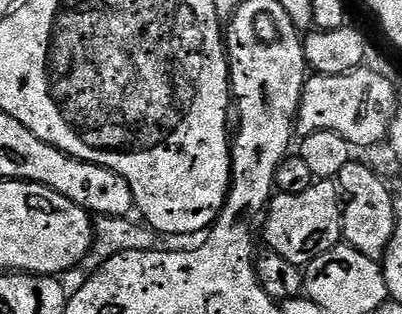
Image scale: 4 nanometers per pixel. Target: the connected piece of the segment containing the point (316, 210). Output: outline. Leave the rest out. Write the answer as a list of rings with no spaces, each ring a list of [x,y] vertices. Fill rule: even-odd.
[[[336,180],[317,181],[303,195],[287,195],[278,192],[267,207],[264,214],[265,241],[272,252],[283,255],[291,263],[302,267],[319,255],[331,251],[342,244],[341,214],[343,212],[343,197],[339,192]]]

